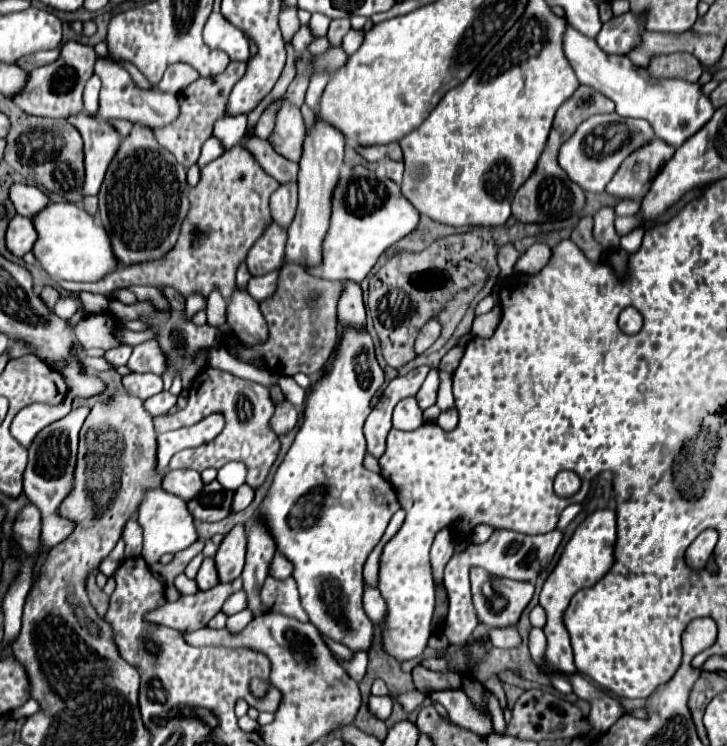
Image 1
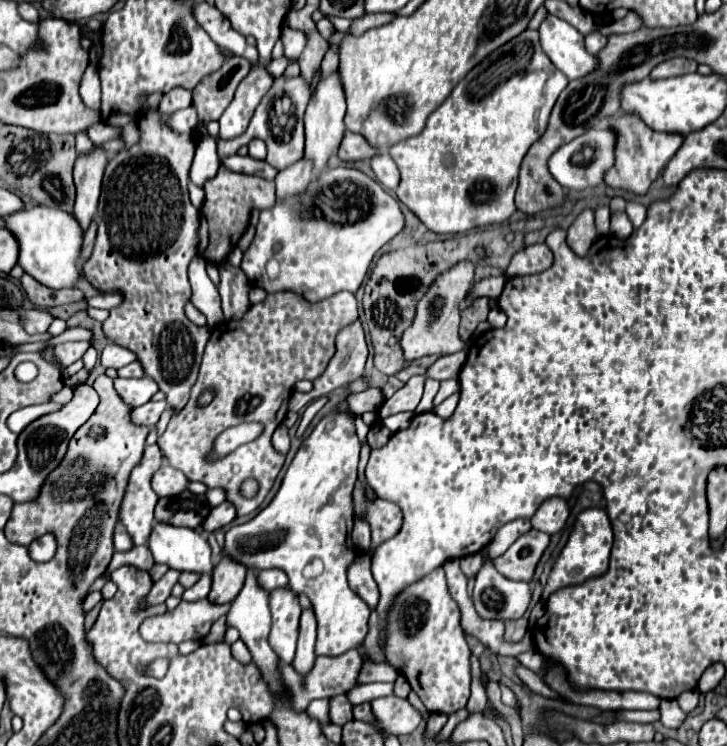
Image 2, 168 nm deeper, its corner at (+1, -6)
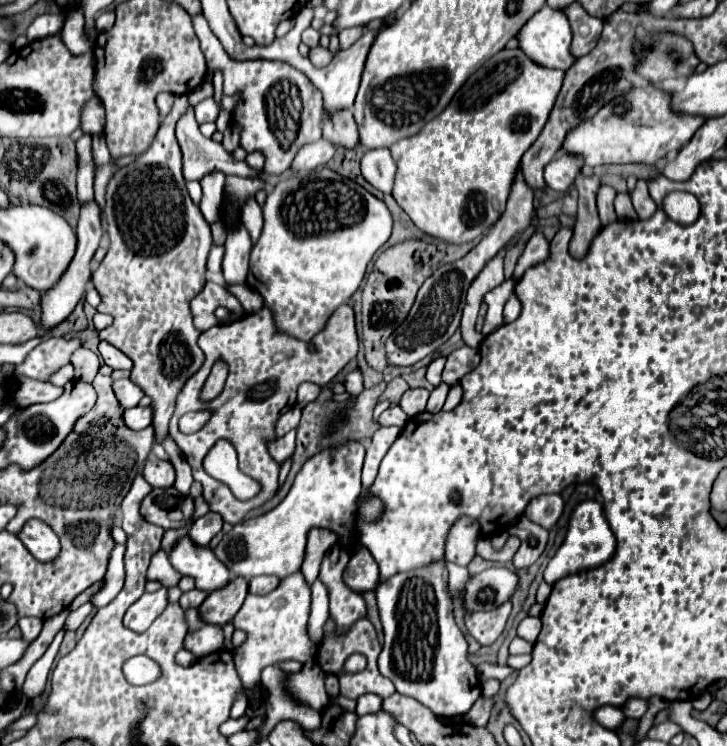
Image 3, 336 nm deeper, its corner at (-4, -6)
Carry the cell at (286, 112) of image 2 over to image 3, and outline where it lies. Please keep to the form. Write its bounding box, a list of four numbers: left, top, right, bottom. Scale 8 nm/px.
[193,16,321,174]

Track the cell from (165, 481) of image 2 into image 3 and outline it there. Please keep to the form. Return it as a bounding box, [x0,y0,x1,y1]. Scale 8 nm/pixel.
[143,460,175,488]

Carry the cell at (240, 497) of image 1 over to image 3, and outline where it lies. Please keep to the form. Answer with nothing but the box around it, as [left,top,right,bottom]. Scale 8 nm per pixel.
[189,512,223,546]

